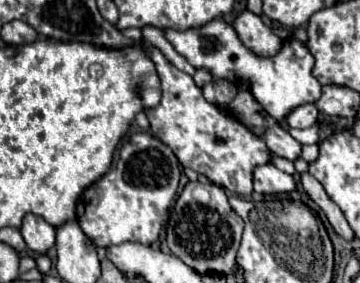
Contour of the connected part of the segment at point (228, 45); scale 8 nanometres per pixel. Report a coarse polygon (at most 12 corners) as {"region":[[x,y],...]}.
{"region":[[223,19],[165,37],[213,79],[251,81],[277,121],[317,101],[313,57],[285,41],[255,57]]}

